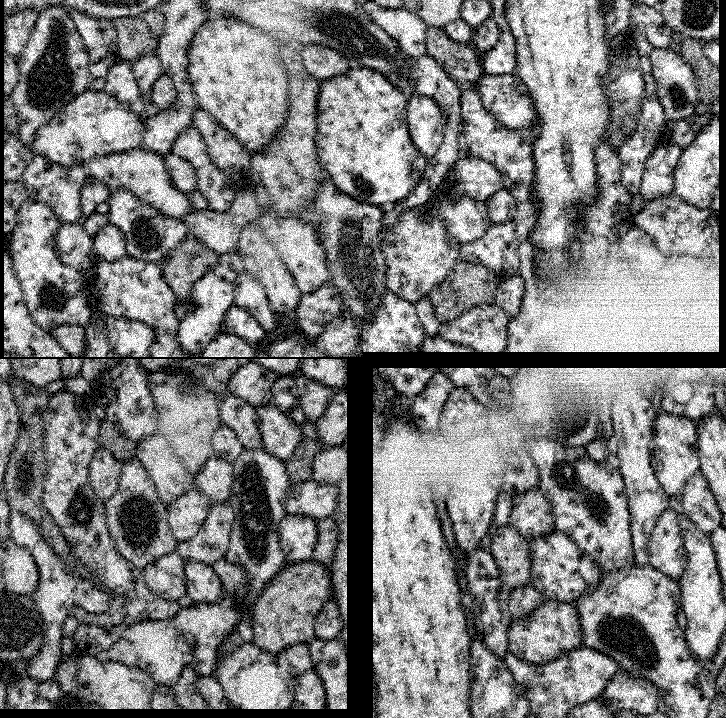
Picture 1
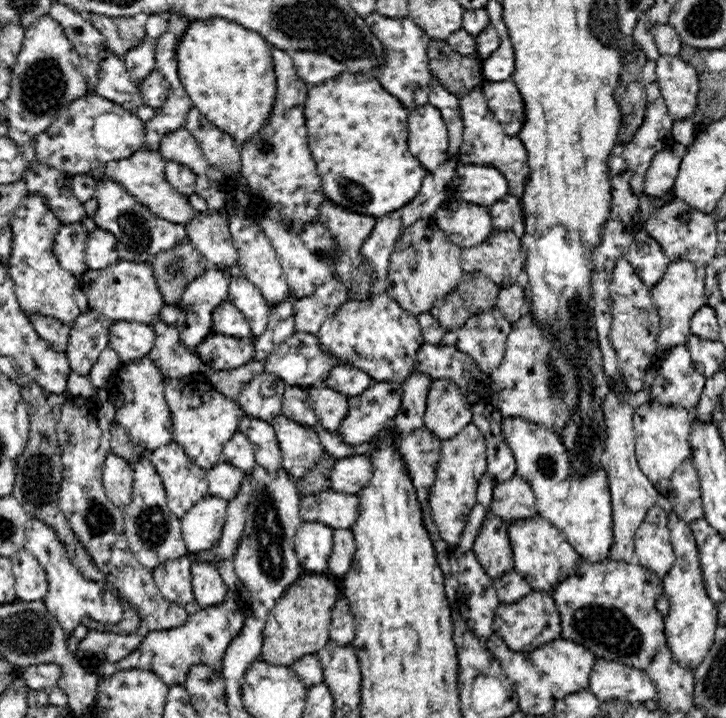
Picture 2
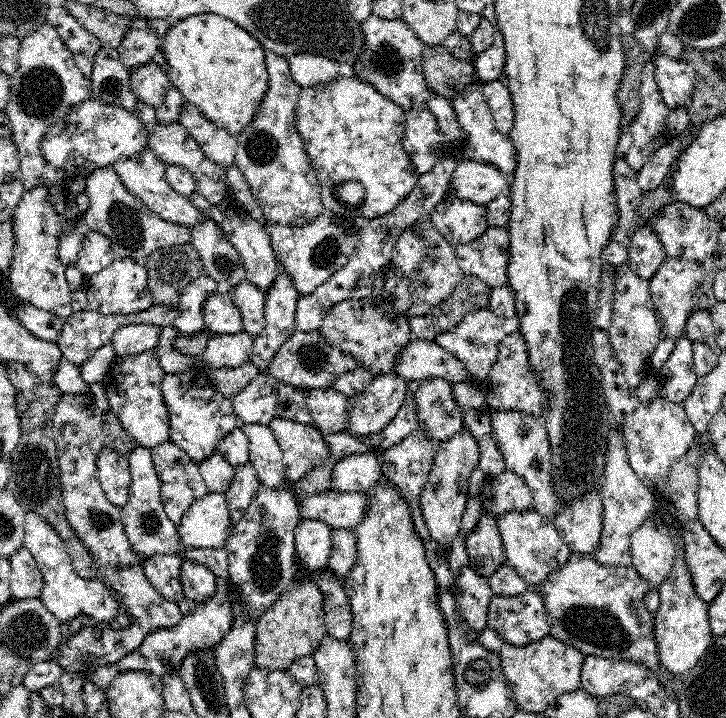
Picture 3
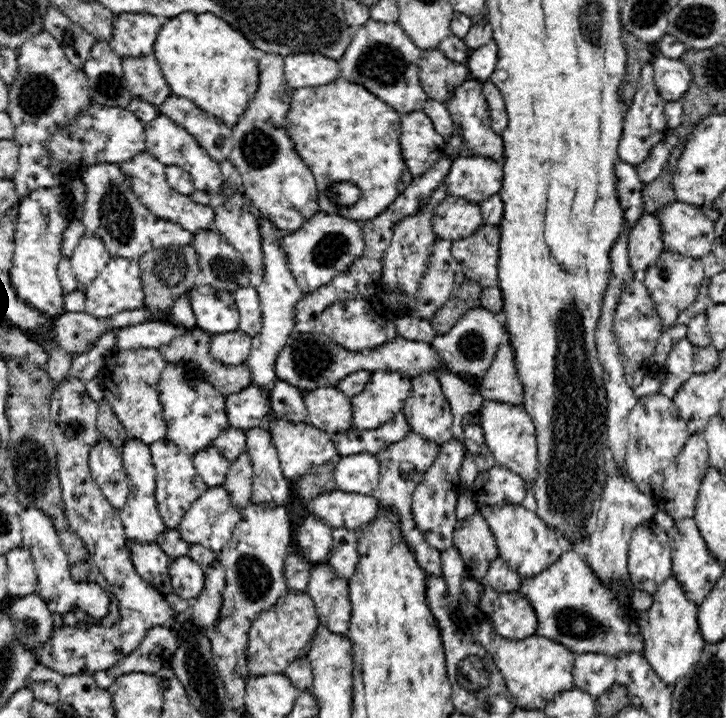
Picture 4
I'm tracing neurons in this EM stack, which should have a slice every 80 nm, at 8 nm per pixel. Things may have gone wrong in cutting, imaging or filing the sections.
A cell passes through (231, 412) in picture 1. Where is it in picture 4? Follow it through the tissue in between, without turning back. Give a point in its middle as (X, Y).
(270, 487)

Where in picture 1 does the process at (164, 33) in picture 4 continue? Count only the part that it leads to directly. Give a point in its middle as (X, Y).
(237, 73)

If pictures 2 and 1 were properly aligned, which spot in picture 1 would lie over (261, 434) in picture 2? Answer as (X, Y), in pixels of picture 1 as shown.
(245, 425)

